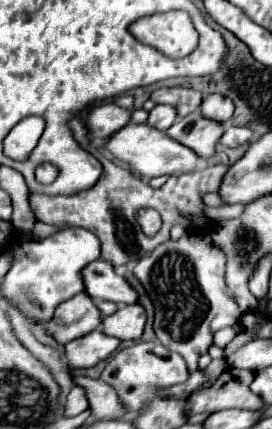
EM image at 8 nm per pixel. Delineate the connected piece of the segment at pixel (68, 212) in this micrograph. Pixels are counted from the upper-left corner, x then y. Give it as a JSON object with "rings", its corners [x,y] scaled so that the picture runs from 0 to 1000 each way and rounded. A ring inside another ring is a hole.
{"rings":[[[401,368],[371,373],[371,387],[379,387],[379,410],[349,424],[349,434],[261,457],[224,457],[224,452],[173,457],[143,448],[107,448],[107,480],[136,517],[202,522],[202,527],[290,527],[290,531],[349,541],[349,550],[364,550],[371,559],[379,606],[401,606],[415,620],[496,611],[518,597],[570,583],[577,569],[599,569],[607,559],[621,559],[621,536],[651,517],[665,517],[688,541],[710,541],[717,536],[710,522],[680,513],[665,494],[746,503],[739,452],[798,448],[805,415],[835,396],[835,387],[761,387],[754,396],[710,396],[695,406],[629,410],[592,438],[555,438],[540,424],[526,424],[518,415],[496,415],[474,396],[415,382],[415,373]],[[511,485],[570,485],[592,499],[599,531],[555,555],[533,550],[511,522],[496,517],[496,494]]]}

